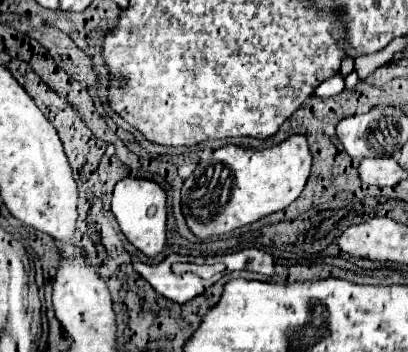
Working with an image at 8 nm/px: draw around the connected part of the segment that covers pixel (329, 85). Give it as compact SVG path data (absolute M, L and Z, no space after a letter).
M338 71L334 77L322 81L322 83L316 87L314 93L316 93L318 97L330 97L330 95L340 93L342 89L344 89L344 75Z

